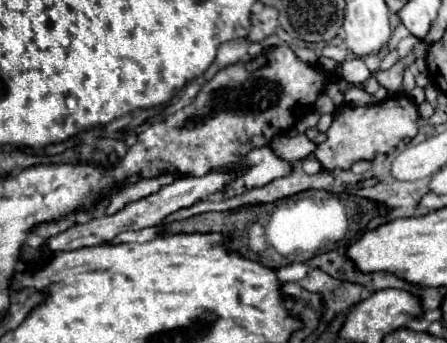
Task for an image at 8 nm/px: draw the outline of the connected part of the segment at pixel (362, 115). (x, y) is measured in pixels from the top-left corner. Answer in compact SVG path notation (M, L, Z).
M406 93L390 95L388 99L364 105L364 107L340 107L334 113L334 121L326 131L328 139L318 145L314 157L322 163L324 171L334 169L350 169L358 161L372 161L376 155L388 153L390 149L398 147L400 141L412 139L418 133L420 113L418 105Z

